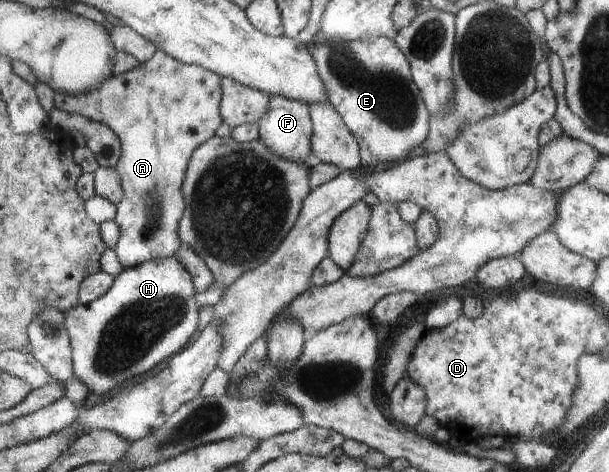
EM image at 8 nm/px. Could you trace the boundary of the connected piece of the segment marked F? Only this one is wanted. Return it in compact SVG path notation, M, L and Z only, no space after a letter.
M271 95L269 99L269 110L260 120L260 137L268 147L271 147L277 157L289 159L289 161L301 161L309 167L314 166L314 156L311 147L311 135L313 135L312 118L310 107L303 101L295 101L283 95Z

